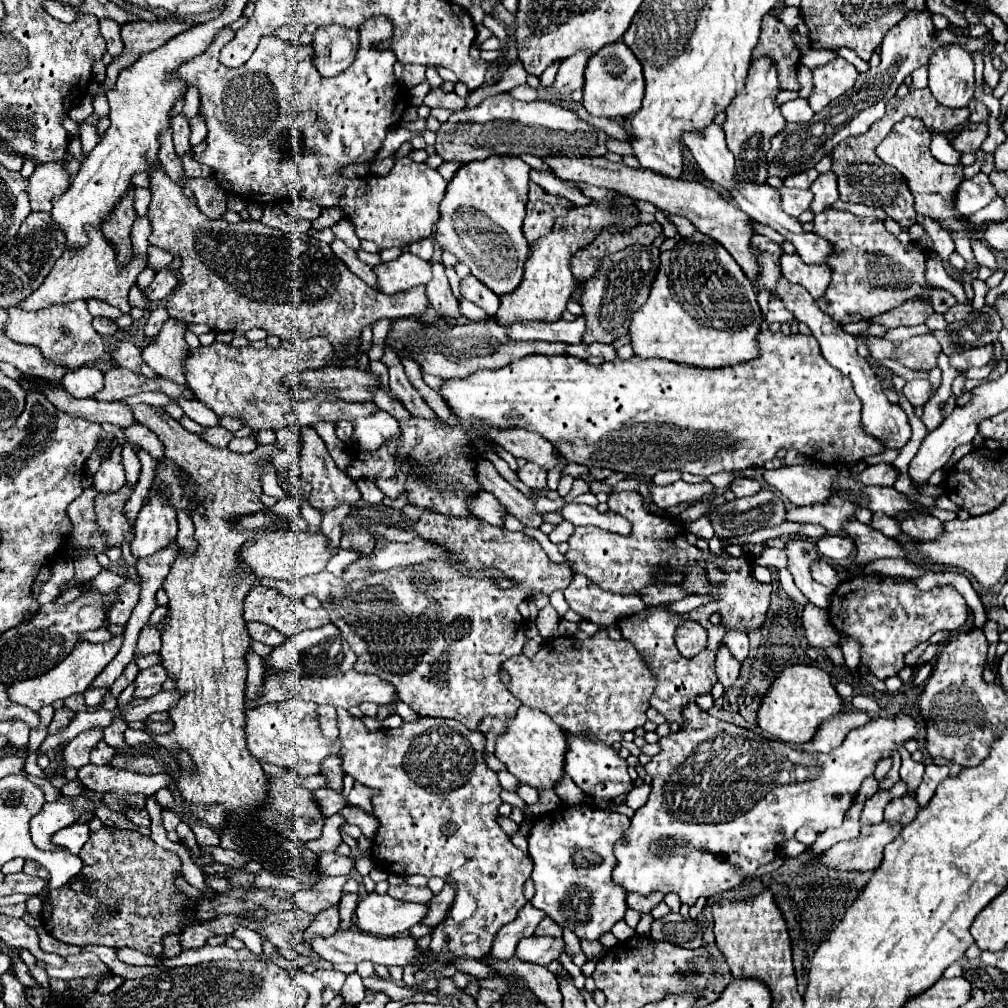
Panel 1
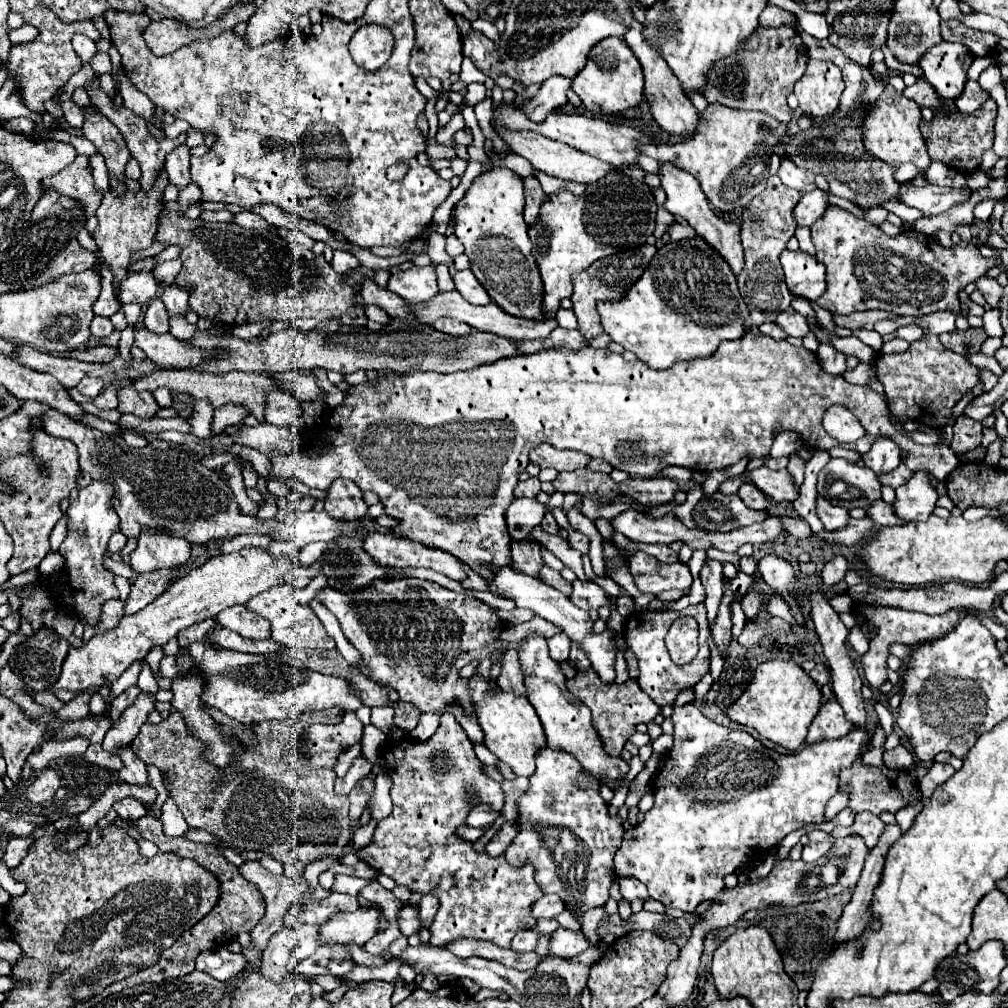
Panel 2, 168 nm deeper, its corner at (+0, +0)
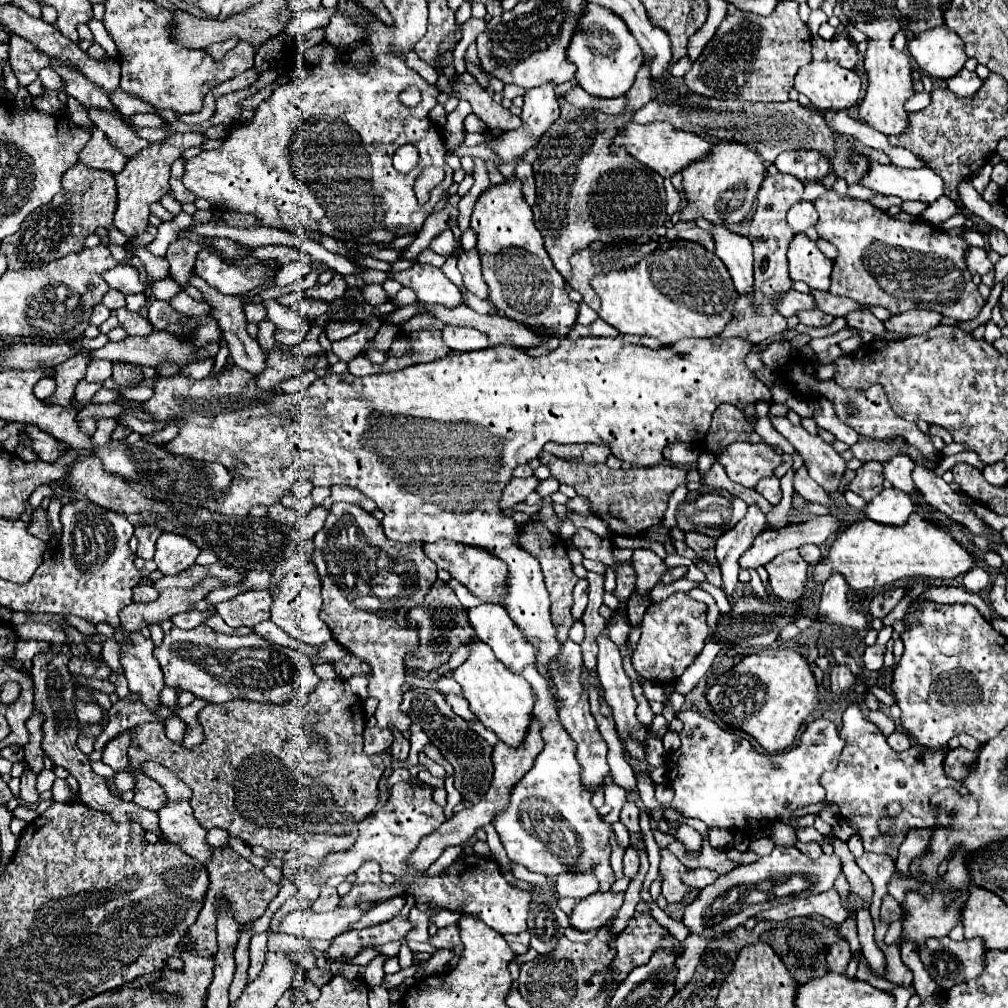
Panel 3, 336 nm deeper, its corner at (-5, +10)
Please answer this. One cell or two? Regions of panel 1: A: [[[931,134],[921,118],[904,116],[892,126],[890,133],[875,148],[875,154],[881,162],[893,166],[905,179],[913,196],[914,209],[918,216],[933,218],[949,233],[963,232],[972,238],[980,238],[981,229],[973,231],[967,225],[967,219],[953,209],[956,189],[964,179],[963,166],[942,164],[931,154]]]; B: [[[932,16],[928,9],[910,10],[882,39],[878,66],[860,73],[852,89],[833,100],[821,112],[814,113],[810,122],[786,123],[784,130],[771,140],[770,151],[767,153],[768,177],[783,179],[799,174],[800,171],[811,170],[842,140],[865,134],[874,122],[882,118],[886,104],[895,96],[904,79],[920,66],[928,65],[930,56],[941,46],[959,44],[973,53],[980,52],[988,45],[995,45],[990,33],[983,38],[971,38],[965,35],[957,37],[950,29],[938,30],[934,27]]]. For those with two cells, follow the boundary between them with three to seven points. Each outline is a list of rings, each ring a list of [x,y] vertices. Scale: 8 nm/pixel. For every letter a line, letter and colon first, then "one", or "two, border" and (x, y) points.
A: one
B: one

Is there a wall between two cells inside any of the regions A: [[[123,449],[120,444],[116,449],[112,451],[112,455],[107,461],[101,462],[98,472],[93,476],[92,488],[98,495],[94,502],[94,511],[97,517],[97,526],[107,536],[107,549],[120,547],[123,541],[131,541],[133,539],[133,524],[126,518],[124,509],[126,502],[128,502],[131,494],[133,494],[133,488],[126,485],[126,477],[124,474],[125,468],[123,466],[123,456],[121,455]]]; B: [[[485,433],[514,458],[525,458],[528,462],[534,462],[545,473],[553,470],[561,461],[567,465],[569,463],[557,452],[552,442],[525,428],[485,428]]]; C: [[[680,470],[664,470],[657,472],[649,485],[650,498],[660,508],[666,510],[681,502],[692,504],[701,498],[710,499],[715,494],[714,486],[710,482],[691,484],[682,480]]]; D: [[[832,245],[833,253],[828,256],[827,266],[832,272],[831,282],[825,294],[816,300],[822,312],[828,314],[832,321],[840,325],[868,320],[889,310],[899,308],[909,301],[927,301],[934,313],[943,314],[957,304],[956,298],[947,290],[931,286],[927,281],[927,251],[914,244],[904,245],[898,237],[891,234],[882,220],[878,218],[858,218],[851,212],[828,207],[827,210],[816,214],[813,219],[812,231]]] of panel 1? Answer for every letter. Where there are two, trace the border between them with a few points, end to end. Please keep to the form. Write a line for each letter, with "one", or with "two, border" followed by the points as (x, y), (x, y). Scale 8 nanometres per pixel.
A: two, border (125, 485), (112, 493), (98, 495)
B: one
C: two, border (680, 479), (666, 484), (653, 484)
D: one

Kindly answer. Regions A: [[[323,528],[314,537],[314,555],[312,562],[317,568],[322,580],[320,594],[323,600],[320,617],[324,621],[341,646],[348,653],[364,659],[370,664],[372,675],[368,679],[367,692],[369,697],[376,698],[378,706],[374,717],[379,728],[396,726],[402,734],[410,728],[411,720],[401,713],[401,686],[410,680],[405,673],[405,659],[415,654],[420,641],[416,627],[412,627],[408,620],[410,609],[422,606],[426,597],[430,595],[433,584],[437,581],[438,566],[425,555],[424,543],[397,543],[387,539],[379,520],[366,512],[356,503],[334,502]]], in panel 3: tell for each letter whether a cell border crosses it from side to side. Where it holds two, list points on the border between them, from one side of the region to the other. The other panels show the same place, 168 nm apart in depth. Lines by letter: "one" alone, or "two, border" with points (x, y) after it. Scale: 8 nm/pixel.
A: one

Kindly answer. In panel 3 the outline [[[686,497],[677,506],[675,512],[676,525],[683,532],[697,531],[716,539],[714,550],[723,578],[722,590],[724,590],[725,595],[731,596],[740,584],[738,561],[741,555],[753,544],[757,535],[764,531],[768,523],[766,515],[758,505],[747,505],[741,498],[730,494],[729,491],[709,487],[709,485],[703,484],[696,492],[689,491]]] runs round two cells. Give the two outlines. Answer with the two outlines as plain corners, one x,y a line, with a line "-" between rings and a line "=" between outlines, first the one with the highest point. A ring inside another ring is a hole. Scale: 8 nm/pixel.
702,485
696,492
688,492
687,498
683,502
679,502
677,511
675,512
676,525
683,532
697,531
711,538
717,539
739,522
747,512
747,503
738,496
730,494
729,491
=
748,504
745,516
733,528
726,530
722,536
716,539
714,550
723,578
722,590
725,595
731,596
736,592
735,590
740,584
738,561
753,544
757,535
764,531
767,523
766,515
760,507

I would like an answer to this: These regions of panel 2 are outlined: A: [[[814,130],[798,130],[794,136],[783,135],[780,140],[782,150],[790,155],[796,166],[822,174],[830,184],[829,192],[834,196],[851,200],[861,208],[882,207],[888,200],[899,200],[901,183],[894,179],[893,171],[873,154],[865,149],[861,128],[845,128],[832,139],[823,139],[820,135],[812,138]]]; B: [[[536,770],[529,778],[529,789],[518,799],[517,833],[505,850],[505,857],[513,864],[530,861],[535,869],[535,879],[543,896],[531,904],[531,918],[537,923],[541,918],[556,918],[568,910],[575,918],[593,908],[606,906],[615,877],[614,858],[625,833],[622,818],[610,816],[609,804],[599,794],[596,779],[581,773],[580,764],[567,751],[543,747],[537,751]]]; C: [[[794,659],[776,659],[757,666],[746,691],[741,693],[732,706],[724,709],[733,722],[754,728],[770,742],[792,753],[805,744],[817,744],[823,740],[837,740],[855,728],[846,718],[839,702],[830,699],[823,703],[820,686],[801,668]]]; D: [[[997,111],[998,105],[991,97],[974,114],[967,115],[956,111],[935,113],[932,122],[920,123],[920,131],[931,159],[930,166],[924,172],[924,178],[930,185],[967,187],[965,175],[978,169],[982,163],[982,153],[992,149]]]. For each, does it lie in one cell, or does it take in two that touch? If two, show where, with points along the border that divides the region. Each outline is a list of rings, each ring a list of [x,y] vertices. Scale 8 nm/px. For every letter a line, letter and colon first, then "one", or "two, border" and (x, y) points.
A: one
B: two, border (543, 895), (551, 893), (557, 895), (563, 901), (565, 908)
C: two, border (823, 703), (809, 723), (805, 743)
D: two, border (931, 161), (939, 160), (952, 168), (958, 169), (964, 175)

